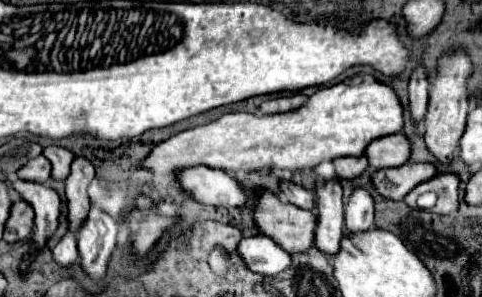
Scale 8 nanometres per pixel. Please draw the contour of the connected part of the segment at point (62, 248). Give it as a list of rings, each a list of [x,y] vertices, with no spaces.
[[[69,231],[53,249],[53,257],[59,265],[71,265],[73,261],[77,261],[79,253],[77,253],[77,235],[73,231]]]

